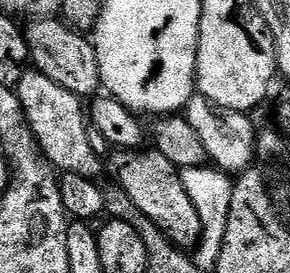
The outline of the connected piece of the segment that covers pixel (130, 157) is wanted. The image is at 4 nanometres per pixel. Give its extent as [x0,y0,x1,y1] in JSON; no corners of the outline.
[110,150,200,250]

